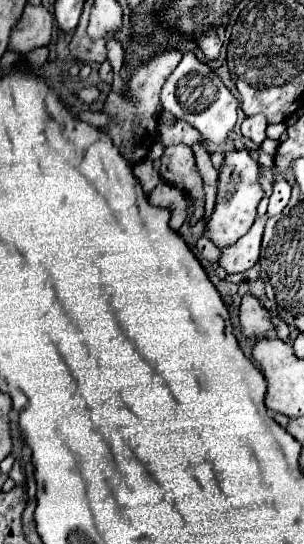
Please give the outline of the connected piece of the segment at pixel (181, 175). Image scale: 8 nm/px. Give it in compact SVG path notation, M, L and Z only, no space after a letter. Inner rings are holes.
M172 145L164 149L160 177L164 183L184 191L194 201L194 213L190 215L190 225L196 225L204 217L204 189L202 177L194 165L192 149L188 145Z

